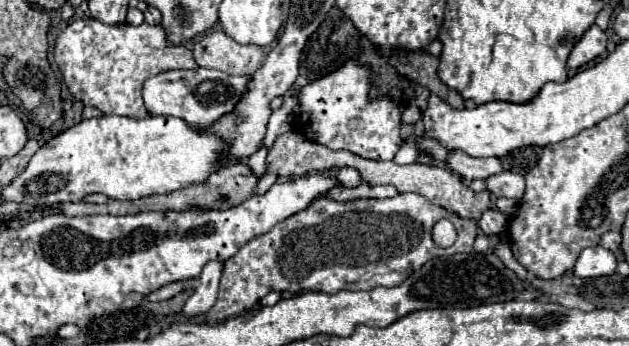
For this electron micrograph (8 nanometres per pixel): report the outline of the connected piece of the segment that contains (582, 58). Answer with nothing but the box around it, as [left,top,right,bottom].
[568,26,606,70]

